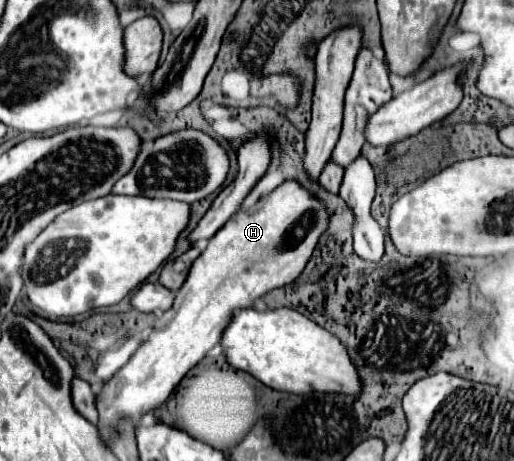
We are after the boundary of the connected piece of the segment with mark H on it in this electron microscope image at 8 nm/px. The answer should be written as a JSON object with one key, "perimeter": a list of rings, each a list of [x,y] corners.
{"perimeter":[[[295,179],[283,181],[279,187],[275,187],[269,195],[261,197],[247,211],[235,213],[209,239],[207,249],[193,263],[187,281],[179,289],[173,307],[157,317],[149,339],[135,351],[129,363],[101,387],[101,393],[97,395],[97,409],[99,409],[97,427],[101,437],[109,441],[109,437],[115,435],[115,429],[121,419],[131,419],[135,425],[139,425],[145,415],[151,415],[157,405],[165,403],[175,385],[185,377],[185,373],[191,367],[195,367],[213,345],[221,341],[221,333],[225,331],[225,325],[229,325],[229,317],[233,317],[237,309],[249,309],[255,299],[295,281],[301,275],[327,225],[329,213],[325,203]]]}

